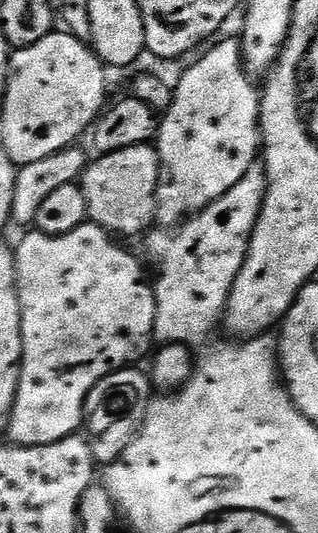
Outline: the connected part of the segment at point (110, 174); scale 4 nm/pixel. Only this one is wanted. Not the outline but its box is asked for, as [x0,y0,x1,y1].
[80,144,161,237]

